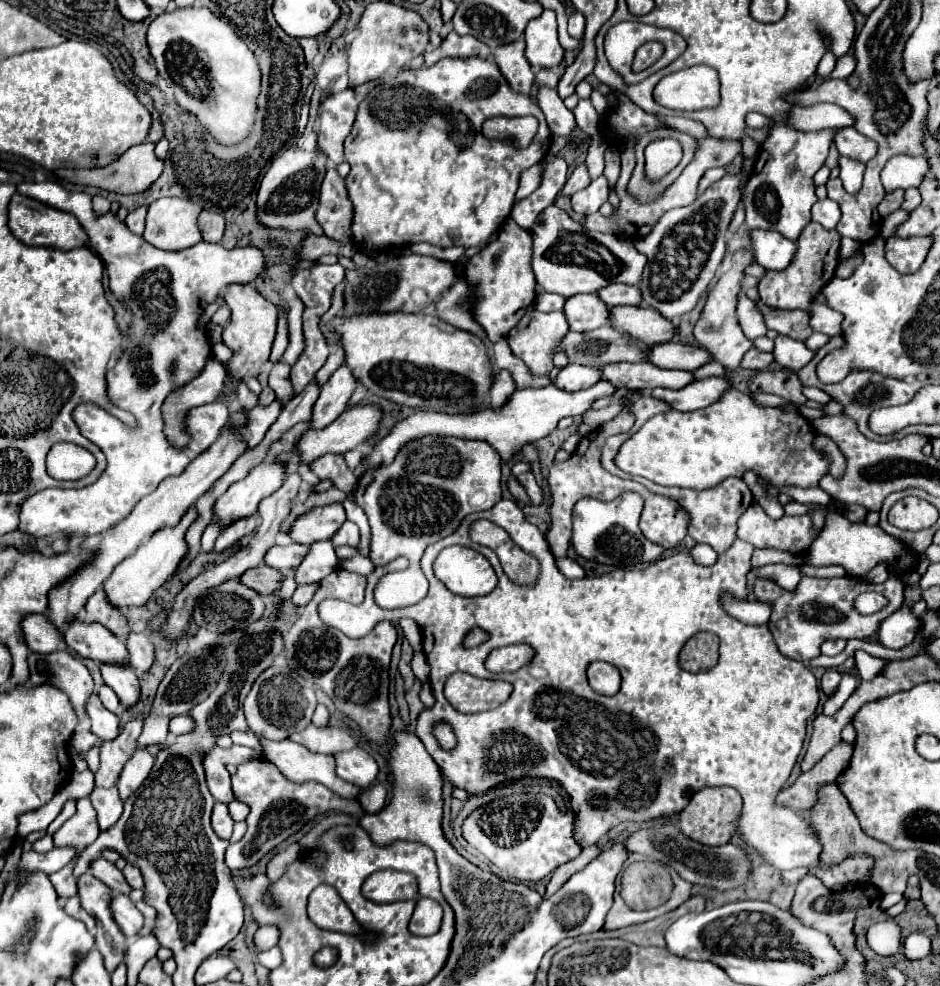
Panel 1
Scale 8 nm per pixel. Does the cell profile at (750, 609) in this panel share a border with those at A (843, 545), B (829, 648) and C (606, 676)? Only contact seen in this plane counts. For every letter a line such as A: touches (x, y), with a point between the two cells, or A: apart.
A: apart
B: apart
C: apart

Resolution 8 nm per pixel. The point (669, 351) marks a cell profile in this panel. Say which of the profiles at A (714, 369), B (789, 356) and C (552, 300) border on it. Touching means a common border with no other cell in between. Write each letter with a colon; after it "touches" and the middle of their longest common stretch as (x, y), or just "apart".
A: touches (702, 365)
B: apart
C: apart

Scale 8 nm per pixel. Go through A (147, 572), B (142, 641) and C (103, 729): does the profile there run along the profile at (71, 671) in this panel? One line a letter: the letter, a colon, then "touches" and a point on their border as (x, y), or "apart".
A: apart
B: apart
C: touches (87, 700)

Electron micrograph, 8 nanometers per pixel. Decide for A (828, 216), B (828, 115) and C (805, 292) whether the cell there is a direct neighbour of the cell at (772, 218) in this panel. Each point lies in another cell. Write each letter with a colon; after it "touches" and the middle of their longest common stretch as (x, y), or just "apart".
A: touches (810, 210)
B: touches (811, 130)
C: touches (802, 231)

